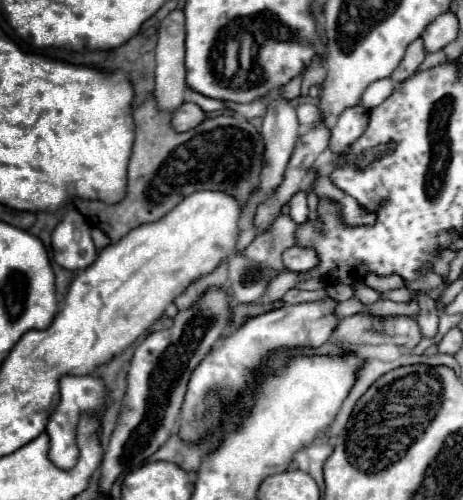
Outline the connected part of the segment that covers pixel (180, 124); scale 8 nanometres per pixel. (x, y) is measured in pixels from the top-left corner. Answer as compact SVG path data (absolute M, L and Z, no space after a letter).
M184 102L172 116L172 126L176 132L186 132L190 128L196 128L202 120L206 120L206 112L194 104L194 102Z

